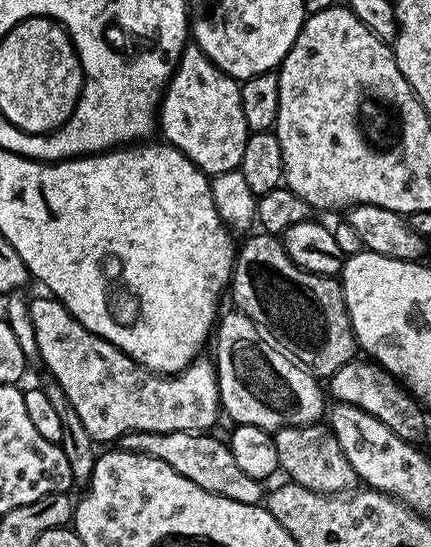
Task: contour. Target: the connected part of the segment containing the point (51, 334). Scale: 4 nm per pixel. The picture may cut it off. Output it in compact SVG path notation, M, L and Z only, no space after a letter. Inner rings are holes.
M56 297L32 298L29 301L31 323L35 327L35 343L39 343L40 364L49 368L48 376L63 387L67 399L71 399L71 407L75 407L75 415L79 415L79 423L87 431L90 442L120 442L128 433L166 433L167 431L198 431L212 430L217 416L222 416L221 396L217 386L217 370L212 360L198 359L179 373L162 375L145 369L135 359L131 359L119 347L115 347L107 339L87 331L79 319L67 311L67 307Z

